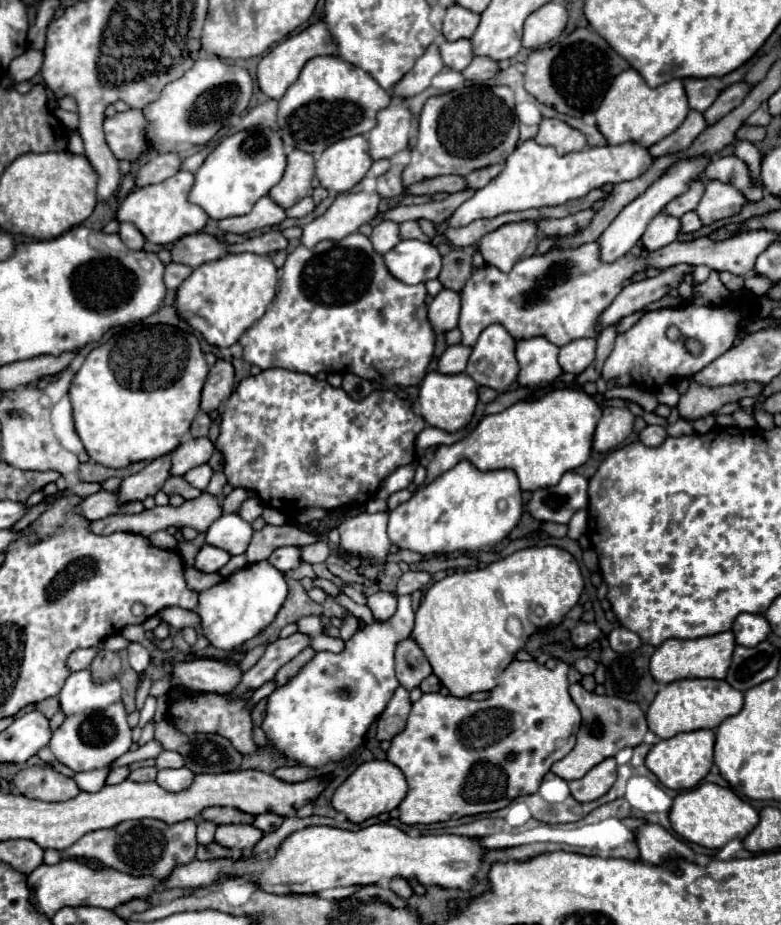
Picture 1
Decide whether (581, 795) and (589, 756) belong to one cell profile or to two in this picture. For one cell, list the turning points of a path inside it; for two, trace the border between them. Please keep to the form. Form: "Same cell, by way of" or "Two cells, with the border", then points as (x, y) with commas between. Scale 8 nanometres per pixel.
Two cells, with the border (569, 782), (581, 779), (595, 765), (609, 757), (614, 757)

